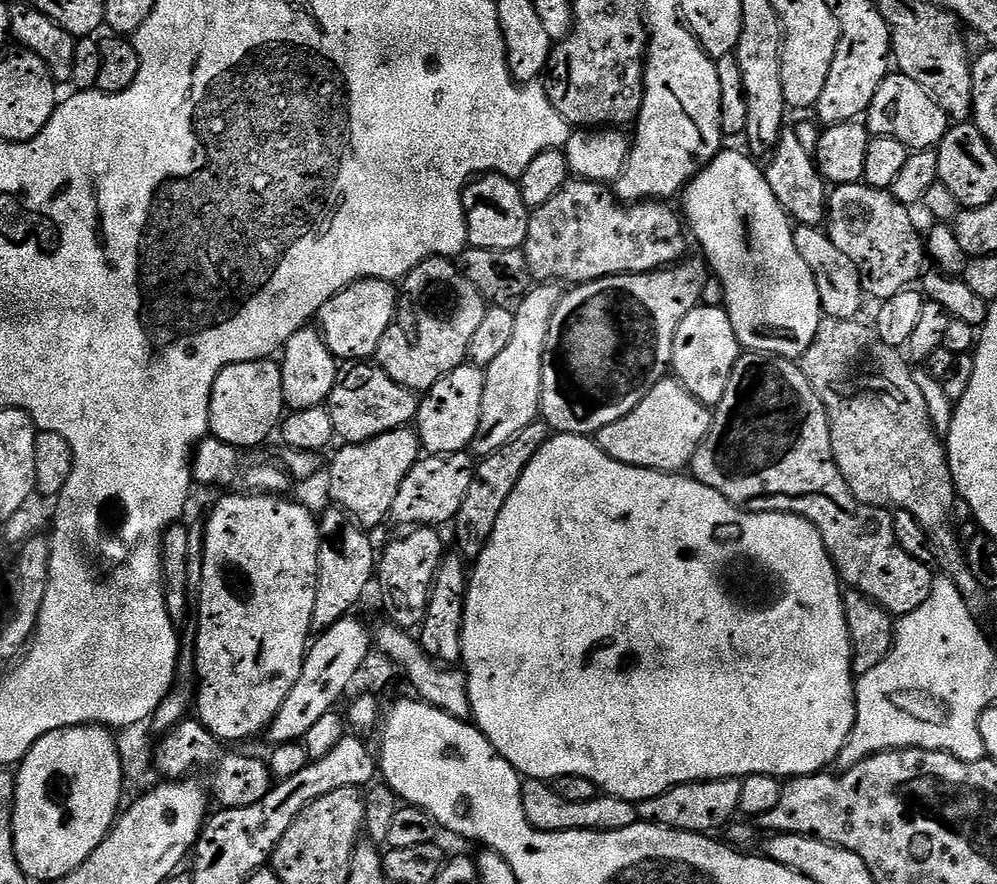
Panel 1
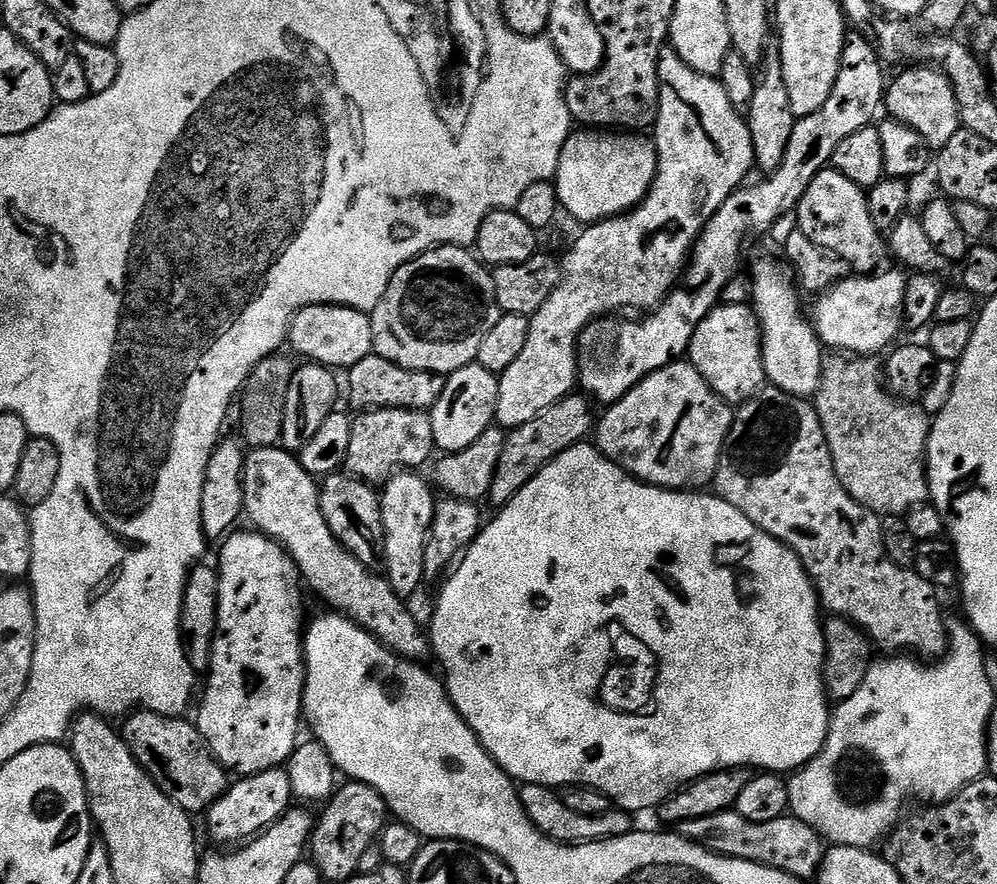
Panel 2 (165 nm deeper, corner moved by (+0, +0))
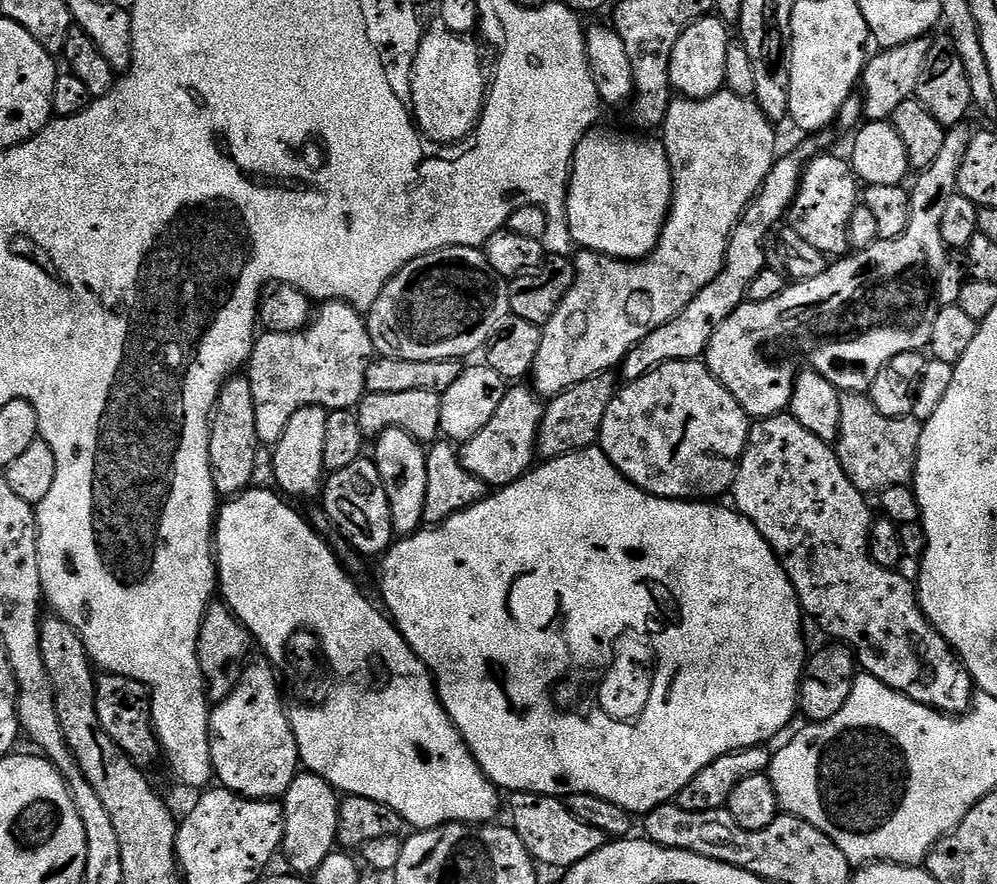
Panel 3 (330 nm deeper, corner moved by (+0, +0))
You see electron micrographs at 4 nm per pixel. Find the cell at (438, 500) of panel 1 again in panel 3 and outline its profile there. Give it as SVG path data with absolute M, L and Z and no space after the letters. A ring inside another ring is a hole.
M512 386L505 391L498 410L494 410L494 418L490 418L490 422L486 422L486 426L482 426L474 438L463 441L459 449L462 466L474 474L474 478L496 490L519 480L537 459L536 435L544 408L541 397L531 387L520 387L524 386Z

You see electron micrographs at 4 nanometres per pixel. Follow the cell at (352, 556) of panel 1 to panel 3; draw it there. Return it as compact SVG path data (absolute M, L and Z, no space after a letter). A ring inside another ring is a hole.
M362 458L346 470L331 473L323 481L324 512L328 520L340 531L340 536L356 552L364 556L383 557L394 543L390 502L386 502L386 490L376 469L376 461Z

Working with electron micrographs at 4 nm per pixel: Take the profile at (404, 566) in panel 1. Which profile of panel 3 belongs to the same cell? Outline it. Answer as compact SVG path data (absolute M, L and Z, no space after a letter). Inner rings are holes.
M391 428L375 437L376 469L382 478L382 486L386 490L386 502L390 502L390 518L392 530L397 537L413 536L421 531L426 510L426 458L425 445L416 440L406 430Z

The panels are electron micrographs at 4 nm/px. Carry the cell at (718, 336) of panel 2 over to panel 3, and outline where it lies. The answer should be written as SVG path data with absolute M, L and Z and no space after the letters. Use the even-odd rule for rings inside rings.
M963 123L947 129L946 142L942 142L942 150L939 151L938 158L935 159L932 166L923 169L917 175L920 177L917 178L916 185L911 185L908 197L908 228L902 234L898 234L898 238L893 240L877 239L876 243L871 244L869 248L853 251L851 254L829 263L827 270L818 274L818 278L789 283L782 290L782 294L778 294L778 298L770 298L770 302L742 303L738 306L738 310L734 310L734 314L730 314L730 318L726 318L726 322L722 322L722 326L718 326L718 330L714 330L714 338L710 338L706 353L708 369L712 371L713 376L716 377L717 382L723 388L730 390L730 394L734 394L738 406L742 406L742 410L748 417L764 420L767 416L781 415L792 403L792 385L796 383L796 377L802 366L807 366L811 371L825 376L841 393L864 394L867 393L869 386L874 382L874 378L878 378L878 370L882 370L882 366L886 366L886 362L890 362L890 358L898 358L898 354L920 352L927 349L928 326L930 323L928 303L930 305L933 303L936 274L940 271L946 259L946 249L942 242L942 214L946 210L946 201L957 192L956 175L958 174L958 166L966 154L966 146L970 146L970 138L973 133L973 129L968 127L967 123Z

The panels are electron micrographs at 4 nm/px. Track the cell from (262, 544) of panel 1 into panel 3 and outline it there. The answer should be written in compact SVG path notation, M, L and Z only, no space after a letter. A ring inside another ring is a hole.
M267 662L249 663L234 690L211 709L208 735L215 779L248 800L279 801L301 771L300 751L290 730L282 684L276 669Z

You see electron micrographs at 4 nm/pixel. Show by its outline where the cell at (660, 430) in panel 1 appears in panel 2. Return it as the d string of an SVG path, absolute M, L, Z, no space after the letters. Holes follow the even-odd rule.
M673 362L662 366L662 370L654 370L654 374L642 378L642 382L638 382L638 386L634 386L617 404L607 405L605 412L608 413L601 420L599 417L598 423L595 425L594 443L605 456L609 456L618 467L626 469L631 476L644 481L645 484L653 484L659 488L671 488L673 490L704 490L707 489L707 484L709 487L715 481L722 446L728 437L734 412L730 405L708 385L706 378L702 378L702 374L698 374L698 370L691 362Z

